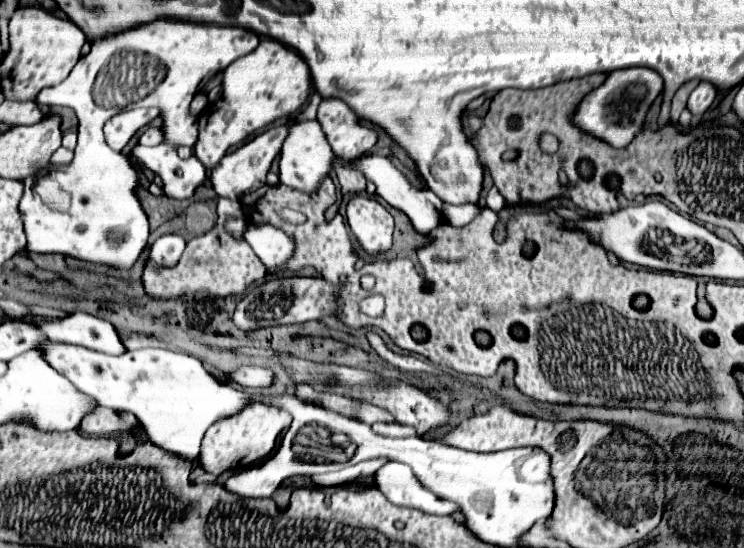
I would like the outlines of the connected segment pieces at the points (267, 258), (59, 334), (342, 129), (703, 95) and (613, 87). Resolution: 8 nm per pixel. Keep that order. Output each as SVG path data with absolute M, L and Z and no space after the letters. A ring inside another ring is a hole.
M246 223L244 239L266 267L280 267L294 255L294 240L274 225Z
M72 313L64 319L42 319L36 327L44 333L44 337L56 343L84 345L108 355L126 353L116 329L108 321L88 313Z
M322 99L318 117L322 131L336 155L342 159L356 159L366 155L378 141L378 131L360 123L360 117L342 99Z
M700 81L700 85L690 93L688 109L694 117L698 117L710 109L714 99L716 99L716 87L712 87L708 81Z
M628 67L612 71L604 85L600 85L582 99L578 113L574 115L574 123L580 129L610 143L612 147L618 149L626 147L634 139L634 135L642 129L646 113L652 101L662 93L662 87L664 87L662 77L648 67Z

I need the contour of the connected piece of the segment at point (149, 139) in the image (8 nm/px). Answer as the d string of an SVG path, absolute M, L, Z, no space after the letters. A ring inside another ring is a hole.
M148 127L140 137L140 145L158 145L160 141L164 141L162 127Z

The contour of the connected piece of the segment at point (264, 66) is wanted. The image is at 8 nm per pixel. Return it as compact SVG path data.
M260 41L260 45L252 53L232 61L224 69L222 97L216 103L216 109L208 115L208 121L206 113L200 115L200 137L194 147L194 155L206 169L212 169L228 153L230 147L238 145L248 135L266 127L274 119L298 111L308 101L308 95L308 65L278 41Z

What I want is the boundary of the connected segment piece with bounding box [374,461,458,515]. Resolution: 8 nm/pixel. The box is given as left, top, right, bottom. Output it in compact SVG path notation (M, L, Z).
M388 461L376 471L374 481L394 505L414 507L432 515L452 515L458 511L452 501L444 501L428 491L424 485L420 485L412 469L408 469L408 465L404 463Z

